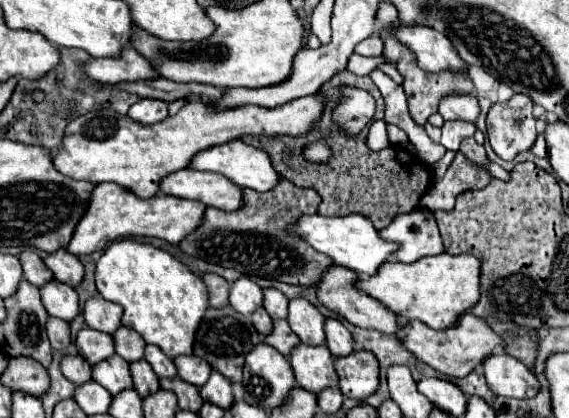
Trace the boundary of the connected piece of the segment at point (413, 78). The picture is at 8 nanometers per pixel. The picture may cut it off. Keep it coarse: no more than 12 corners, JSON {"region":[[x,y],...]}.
{"region":[[385,37],[383,57],[403,77],[409,113],[425,125],[443,97],[475,91],[469,71],[435,77]]}

